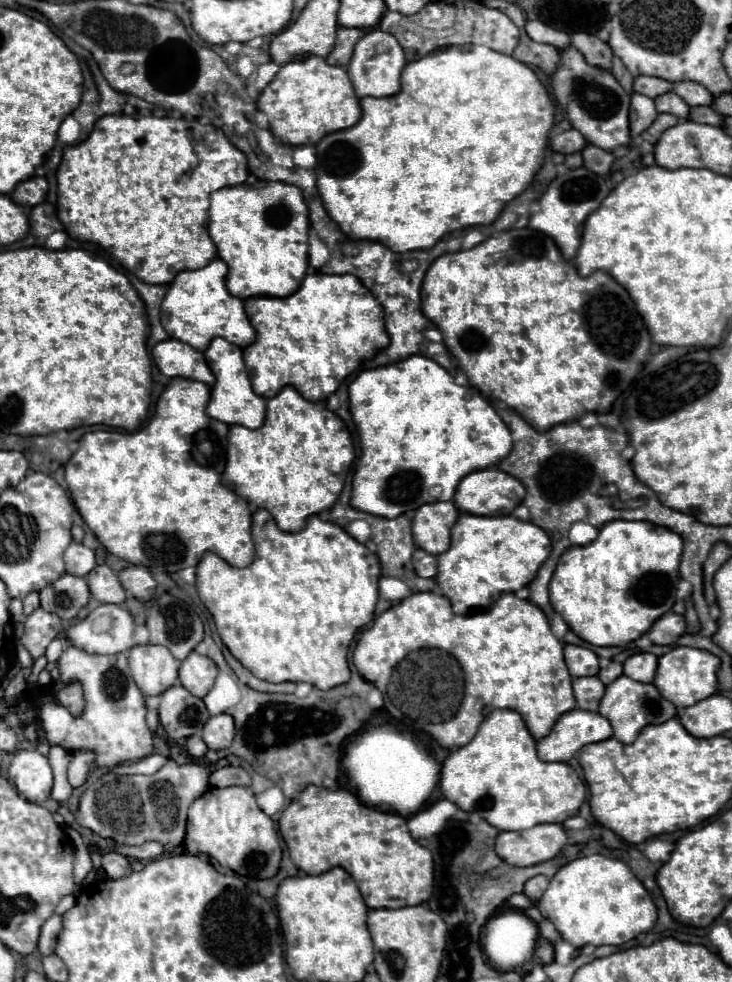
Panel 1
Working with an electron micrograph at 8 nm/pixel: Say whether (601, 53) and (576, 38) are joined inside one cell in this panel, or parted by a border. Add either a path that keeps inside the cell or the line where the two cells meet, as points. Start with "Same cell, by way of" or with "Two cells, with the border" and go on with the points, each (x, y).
Same cell, by way of (589, 49)

